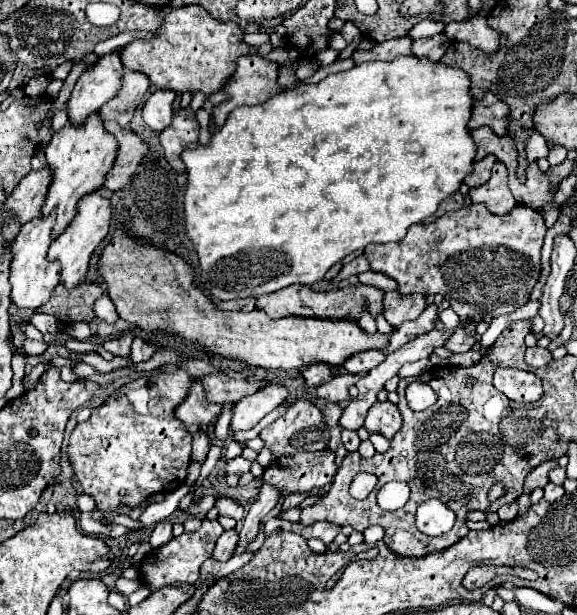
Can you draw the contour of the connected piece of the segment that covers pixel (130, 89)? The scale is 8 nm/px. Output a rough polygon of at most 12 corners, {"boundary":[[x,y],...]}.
{"boundary":[[126,71],[118,97],[102,105],[100,117],[126,127],[150,81]]}

